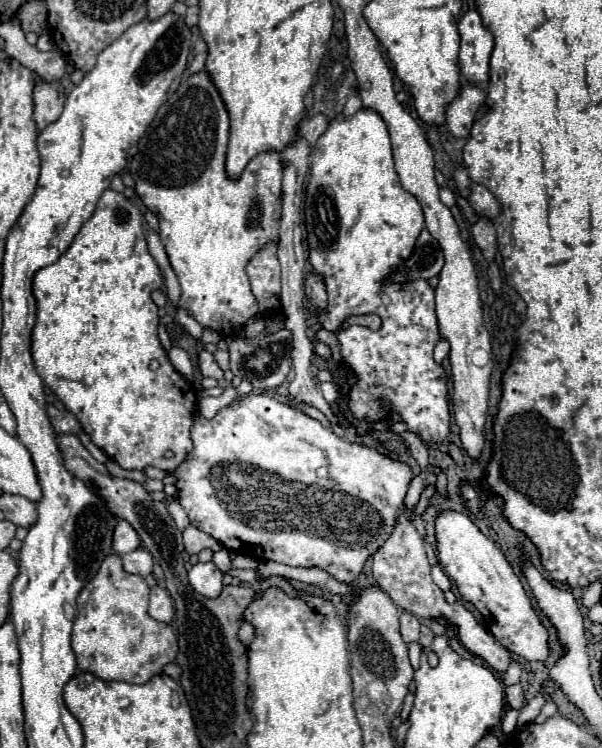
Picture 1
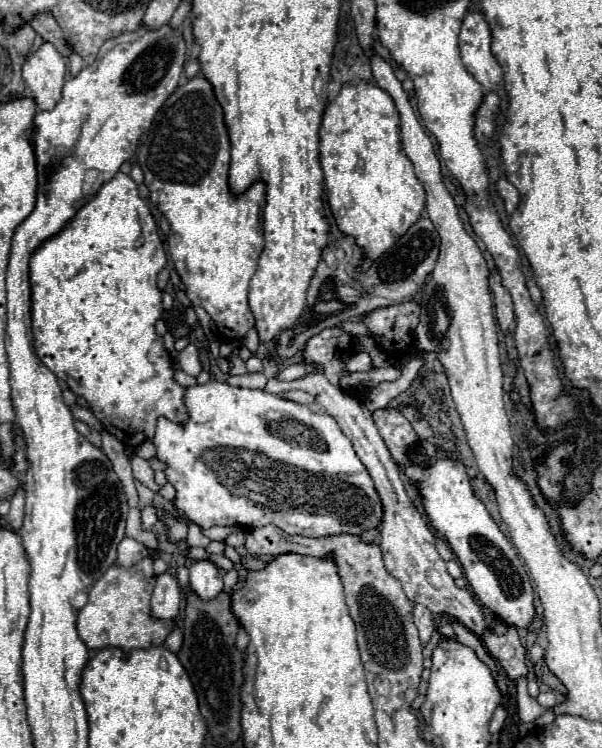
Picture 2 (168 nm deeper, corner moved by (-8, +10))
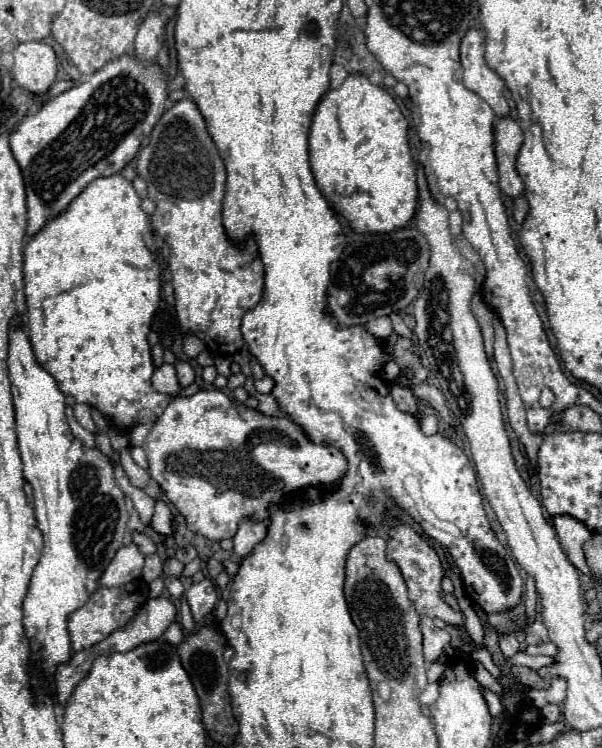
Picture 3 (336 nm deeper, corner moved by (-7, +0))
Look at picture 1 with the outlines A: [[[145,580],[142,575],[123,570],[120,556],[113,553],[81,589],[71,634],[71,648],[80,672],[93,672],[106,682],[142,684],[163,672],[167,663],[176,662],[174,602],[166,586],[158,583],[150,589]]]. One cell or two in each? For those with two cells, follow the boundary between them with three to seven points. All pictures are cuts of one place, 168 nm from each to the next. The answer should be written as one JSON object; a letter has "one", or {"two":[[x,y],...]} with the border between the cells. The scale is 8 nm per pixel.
{"A":{"two":[[150,589],[147,601],[148,613],[161,622],[172,624]]}}

